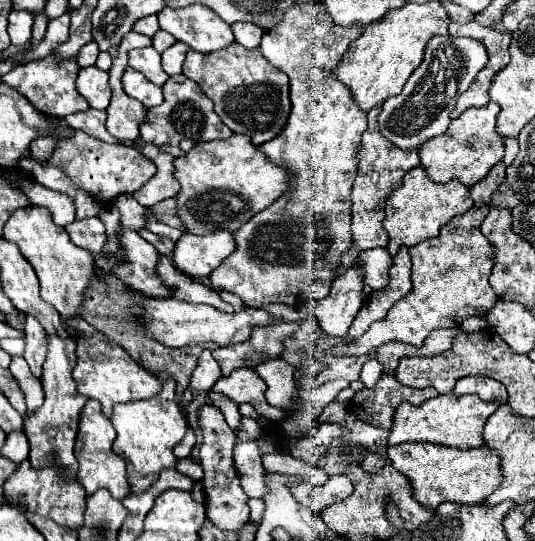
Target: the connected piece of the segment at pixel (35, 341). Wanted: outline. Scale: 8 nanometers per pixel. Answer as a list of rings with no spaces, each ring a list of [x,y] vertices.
[[[25,316],[25,360],[31,368],[31,372],[39,378],[41,376],[41,364],[45,362],[49,336],[45,328],[35,320],[35,316]]]

